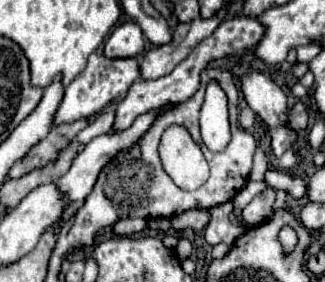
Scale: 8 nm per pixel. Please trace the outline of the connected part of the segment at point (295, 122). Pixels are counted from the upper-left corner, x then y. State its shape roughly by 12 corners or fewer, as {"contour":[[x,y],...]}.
{"contour":[[301,101],[289,111],[293,129],[307,129],[307,109]]}

